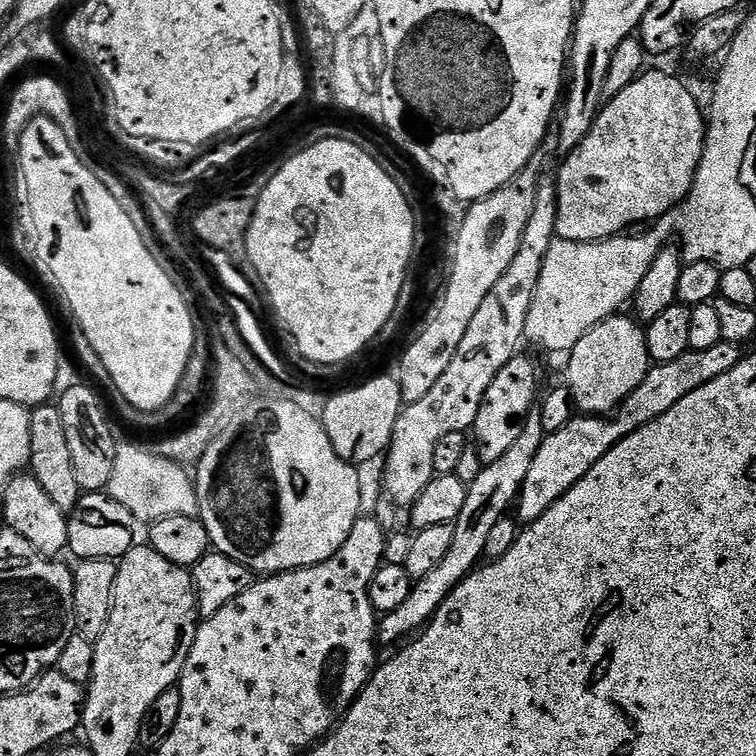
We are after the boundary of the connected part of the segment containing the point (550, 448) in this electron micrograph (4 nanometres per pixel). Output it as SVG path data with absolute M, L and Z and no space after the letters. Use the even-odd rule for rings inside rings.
M727 342L710 346L710 350L690 350L682 354L682 358L674 358L674 362L656 364L649 368L642 386L638 386L638 390L634 390L634 394L624 400L611 418L600 414L580 414L575 420L562 426L562 430L547 433L534 458L534 466L530 466L530 474L526 474L524 487L520 489L519 519L524 519L523 523L529 525L542 518L542 514L546 514L550 506L557 504L623 436L654 422L654 418L662 418L662 414L666 414L670 406L678 406L678 402L686 398L686 394L698 390L698 386L706 386L706 382L714 382L718 374L726 374L726 370L730 370L740 359L741 345Z

